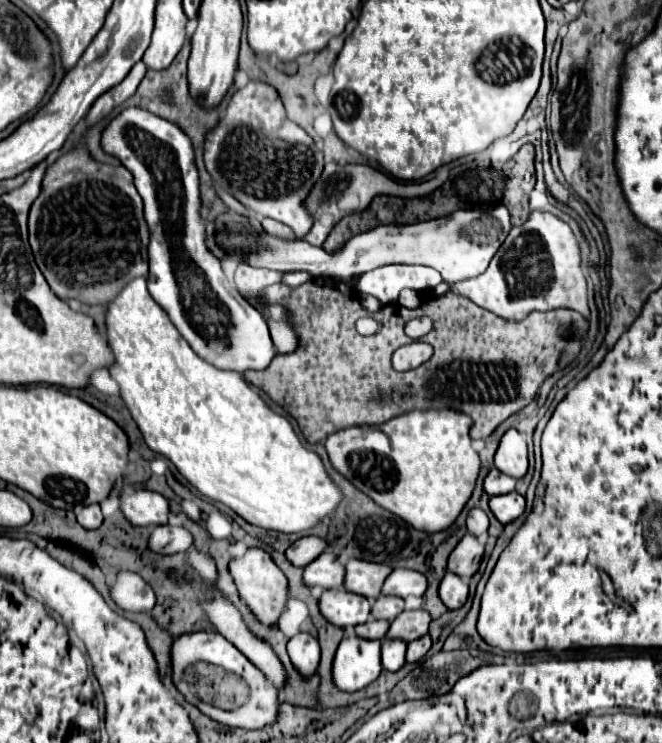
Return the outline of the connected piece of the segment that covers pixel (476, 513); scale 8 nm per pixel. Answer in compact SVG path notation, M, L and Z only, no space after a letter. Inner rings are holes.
M470 509L468 513L468 531L476 537L480 537L482 533L488 531L488 515L482 509Z

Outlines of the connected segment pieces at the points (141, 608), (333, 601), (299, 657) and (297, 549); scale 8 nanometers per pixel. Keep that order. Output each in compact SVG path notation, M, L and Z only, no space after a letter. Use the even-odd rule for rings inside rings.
M118 573L116 583L112 585L112 599L118 607L132 613L150 613L156 605L152 587L136 573Z
M344 589L324 591L320 597L320 611L336 627L360 625L370 619L370 603L362 595L348 593Z
M296 633L288 641L288 655L294 667L302 675L314 675L320 661L320 643L318 637L310 633Z
M302 537L286 549L286 559L296 567L306 567L306 563L314 561L316 555L324 551L324 547L326 541L322 541L320 537Z

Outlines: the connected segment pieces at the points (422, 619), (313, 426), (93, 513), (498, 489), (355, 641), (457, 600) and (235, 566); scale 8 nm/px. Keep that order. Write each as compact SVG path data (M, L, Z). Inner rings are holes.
M424 609L416 611L404 611L400 617L396 617L390 623L390 629L386 633L386 639L402 639L404 643L410 643L414 639L420 639L422 635L428 633L430 625L430 615Z
M318 277L296 289L288 285L272 285L266 289L264 297L270 303L284 305L294 315L294 327L300 345L294 353L276 355L268 369L246 371L244 377L248 383L260 387L274 403L284 407L298 421L304 437L310 443L324 441L328 435L340 429L348 429L354 425L380 425L412 409L430 407L432 409L448 407L466 413L474 421L470 437L486 439L502 421L524 409L536 397L542 381L550 377L554 371L558 371L560 357L568 353L572 361L572 357L578 355L582 341L586 339L590 329L590 323L578 311L572 309L554 309L546 313L534 311L524 321L506 321L500 319L498 315L492 315L486 309L476 307L472 301L460 295L446 293L442 297L422 303L418 309L406 309L398 303L382 307L382 311L374 315L380 323L378 333L374 333L372 337L362 337L356 331L356 321L362 315L366 315L366 311L360 305L358 295L352 289L348 289L348 285L342 283L340 279ZM416 317L430 317L434 321L432 331L424 335L424 341L434 347L434 355L428 363L420 365L418 369L398 373L392 367L392 353L396 351L396 347L410 343L410 337L404 333L404 325Z
M98 503L86 505L86 507L78 513L78 523L80 523L84 529L98 529L98 527L102 525L100 505L98 505Z
M492 469L486 479L484 479L484 491L492 497L492 495L504 495L504 493L512 493L516 485L516 479L504 475L498 469Z
M356 635L344 639L336 651L332 681L344 693L356 693L378 679L380 641L360 639Z
M446 571L442 583L440 583L440 599L448 609L458 609L468 599L468 583L460 579L456 573Z
M250 547L242 557L232 557L228 563L228 571L234 577L234 583L238 587L240 599L254 611L254 615L264 623L272 625L278 621L288 595L288 581L284 573L276 567L272 557L258 547Z

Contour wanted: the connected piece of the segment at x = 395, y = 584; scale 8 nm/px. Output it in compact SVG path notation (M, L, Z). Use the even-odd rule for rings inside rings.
M394 569L384 585L382 585L382 595L396 595L406 599L408 595L422 597L426 591L426 577L418 571L408 571L408 569Z

